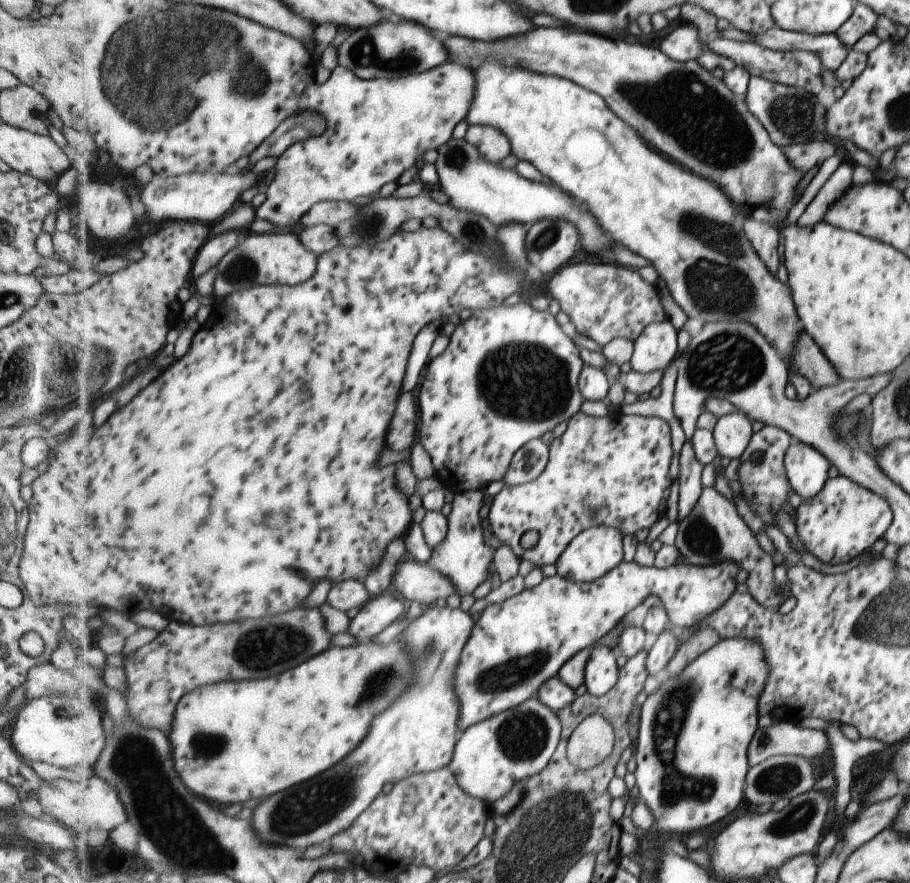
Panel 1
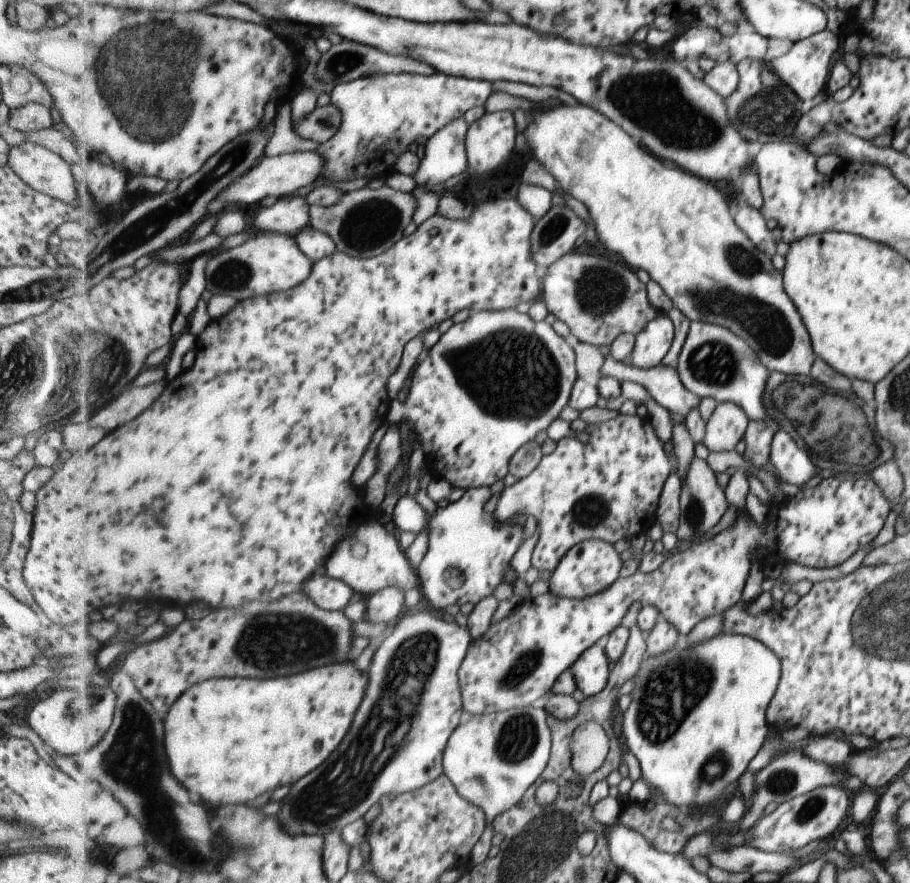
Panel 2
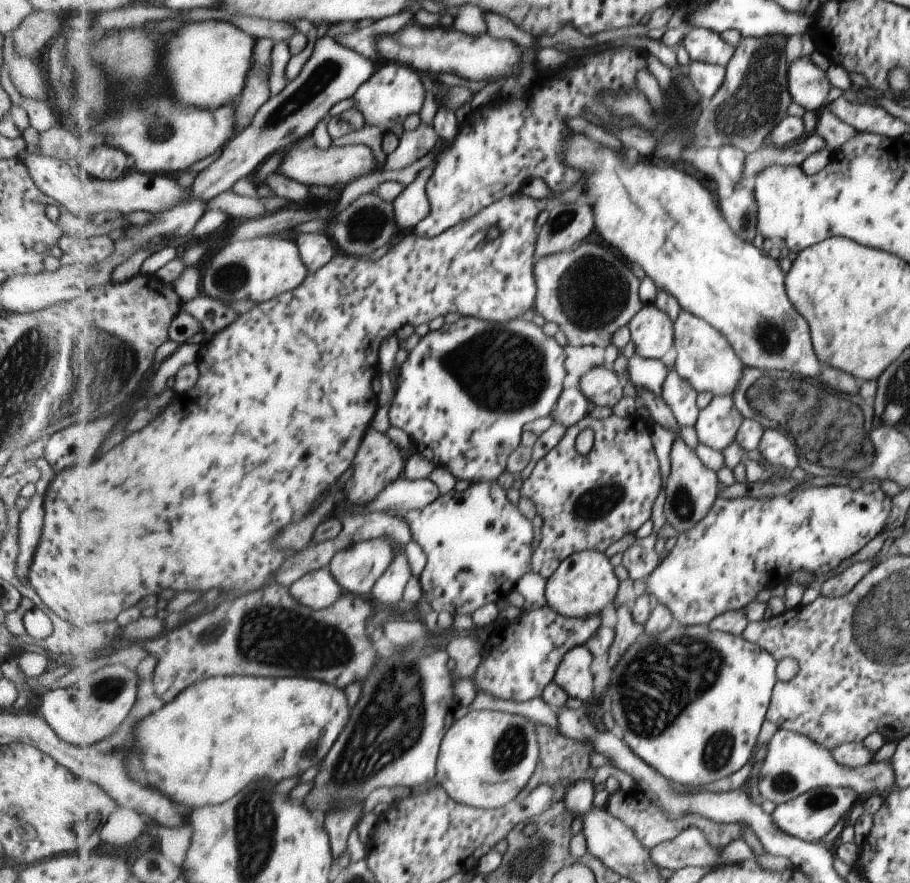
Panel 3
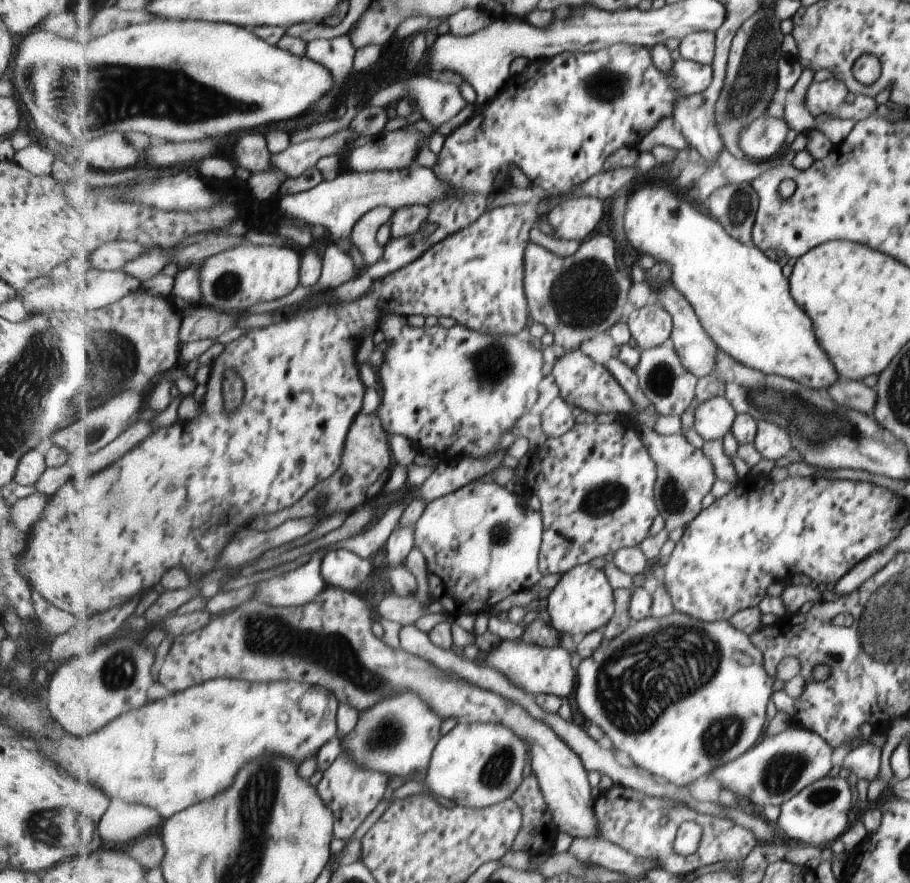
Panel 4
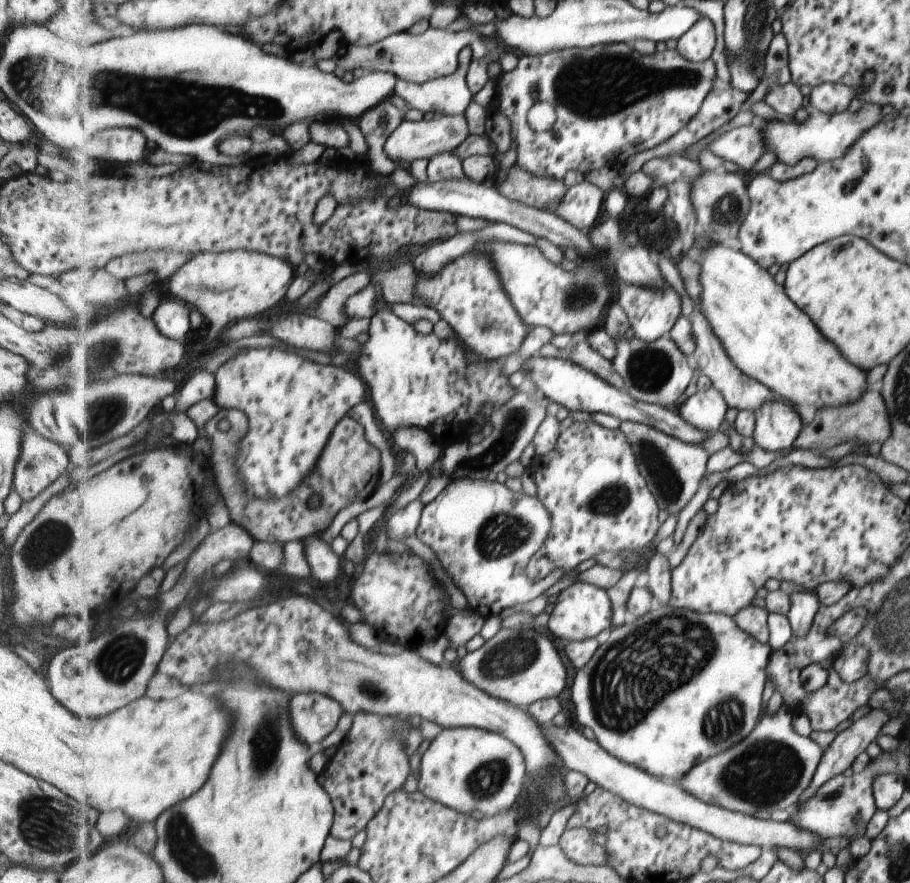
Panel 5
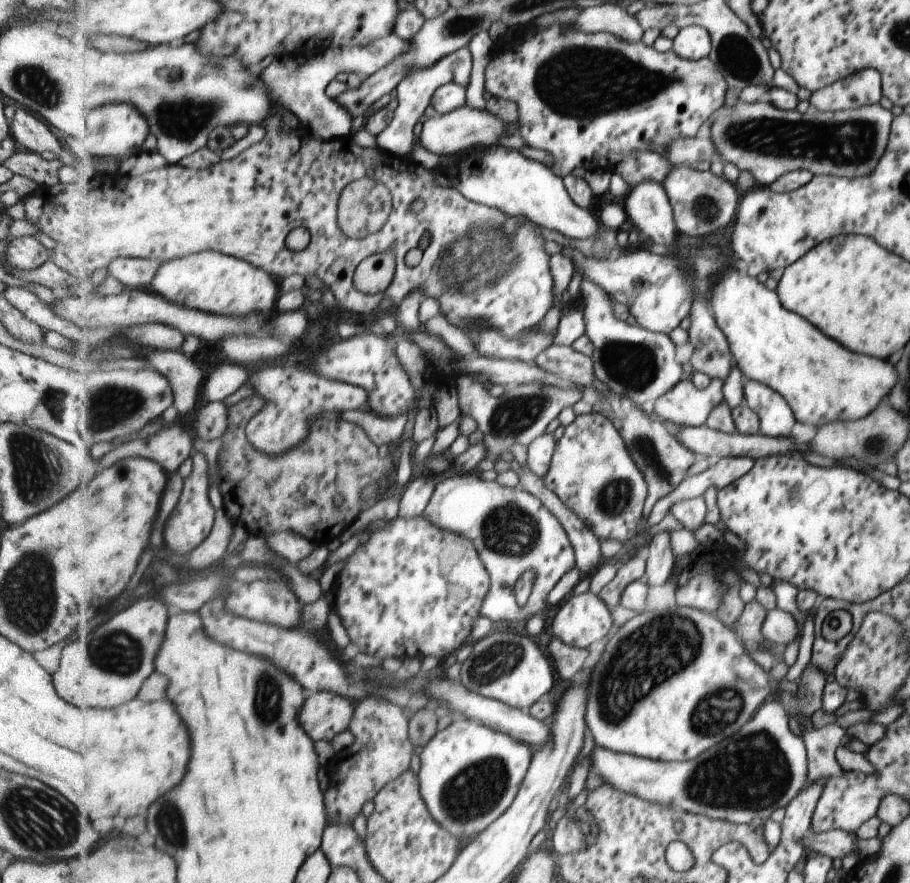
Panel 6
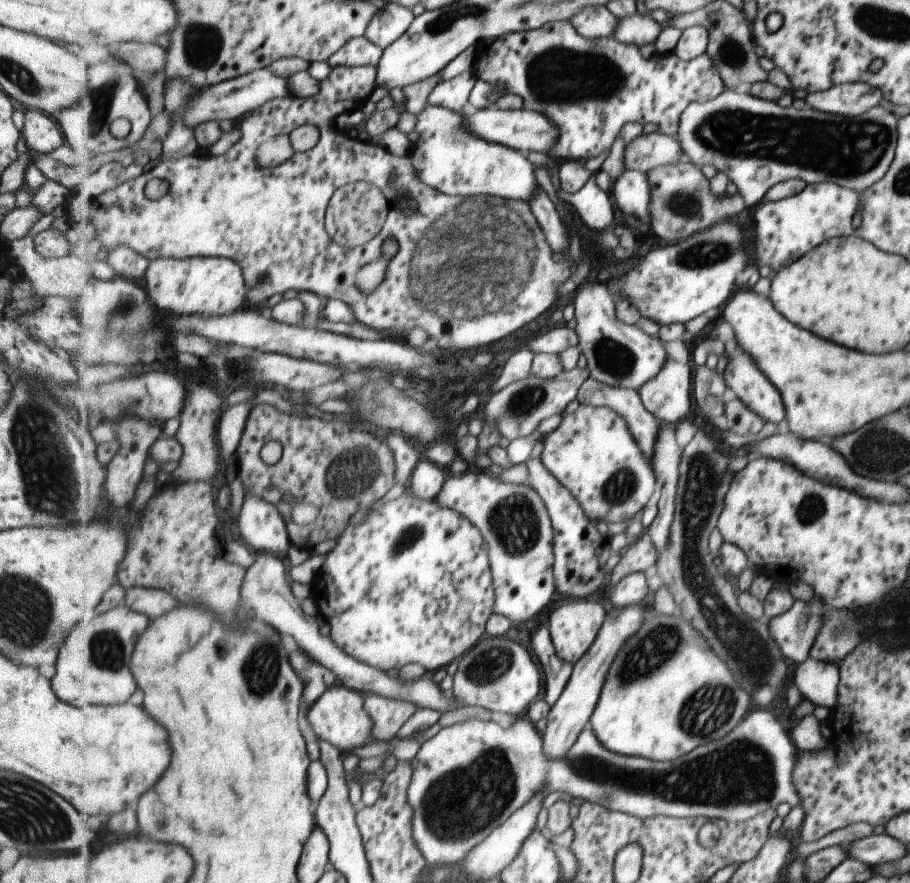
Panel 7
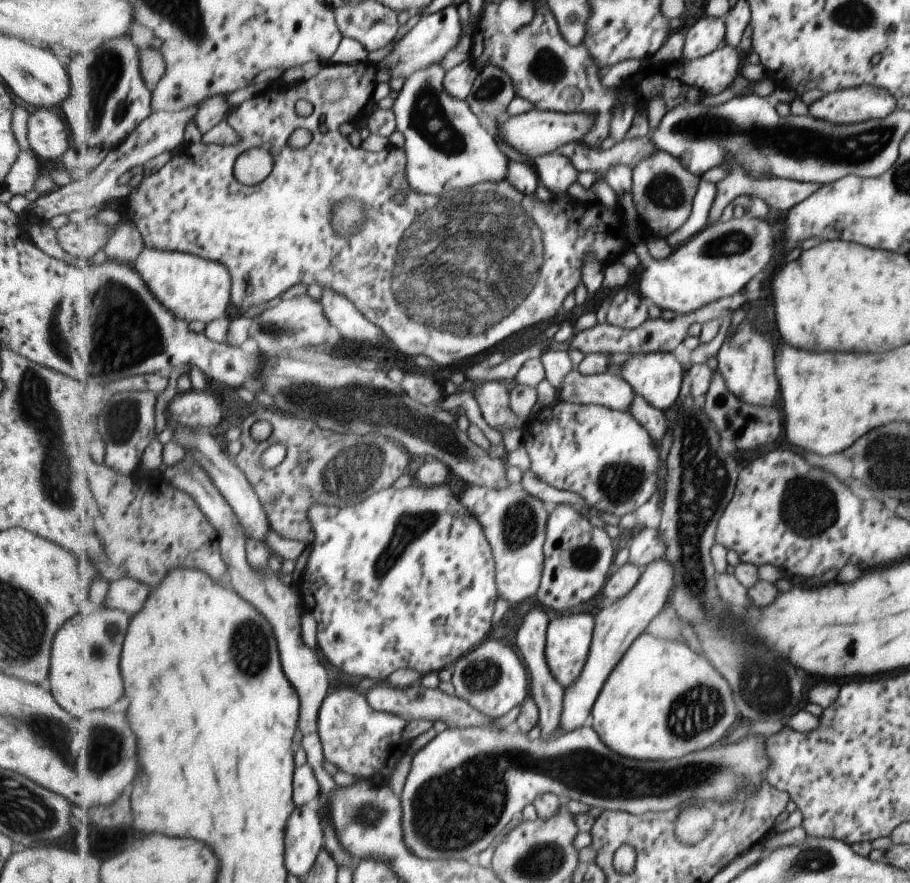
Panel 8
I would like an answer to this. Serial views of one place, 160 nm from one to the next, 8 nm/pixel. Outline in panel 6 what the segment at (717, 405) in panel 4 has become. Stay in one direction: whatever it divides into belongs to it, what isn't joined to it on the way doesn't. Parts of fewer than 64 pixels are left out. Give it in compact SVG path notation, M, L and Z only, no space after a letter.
M685 376L656 400L654 410L667 422L681 427L704 426L713 408L724 401L723 383L722 378L712 377L706 389L698 390Z

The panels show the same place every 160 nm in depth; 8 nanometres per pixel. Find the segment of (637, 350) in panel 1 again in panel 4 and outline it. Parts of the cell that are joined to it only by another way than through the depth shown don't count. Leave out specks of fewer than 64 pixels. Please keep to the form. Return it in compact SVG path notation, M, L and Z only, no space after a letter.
M651 299L640 309L633 308L627 318L632 337L639 349L654 349L670 340L674 330L674 319L670 311Z

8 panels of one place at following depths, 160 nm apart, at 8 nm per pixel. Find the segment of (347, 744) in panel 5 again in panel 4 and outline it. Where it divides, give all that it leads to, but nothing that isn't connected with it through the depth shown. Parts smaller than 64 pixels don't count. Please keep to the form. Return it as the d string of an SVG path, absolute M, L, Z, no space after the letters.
M342 750L330 767L323 772L323 777L316 785L322 799L334 812L334 838L344 840L351 836L363 826L367 816L377 808L377 804L389 793L387 787L391 775L359 764L349 751Z

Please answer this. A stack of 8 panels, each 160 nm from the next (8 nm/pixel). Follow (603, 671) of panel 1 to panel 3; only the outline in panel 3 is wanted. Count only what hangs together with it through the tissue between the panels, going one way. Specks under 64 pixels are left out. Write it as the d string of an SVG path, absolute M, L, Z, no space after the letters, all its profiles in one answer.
M586 645L569 650L569 653L565 654L565 658L563 658L563 664L559 666L559 672L555 674L554 682L559 682L559 686L563 686L563 690L567 690L570 697L587 703L593 697L593 692L595 692L595 680L593 680L595 672L593 667L591 674L591 662L593 663L594 657L591 648Z

